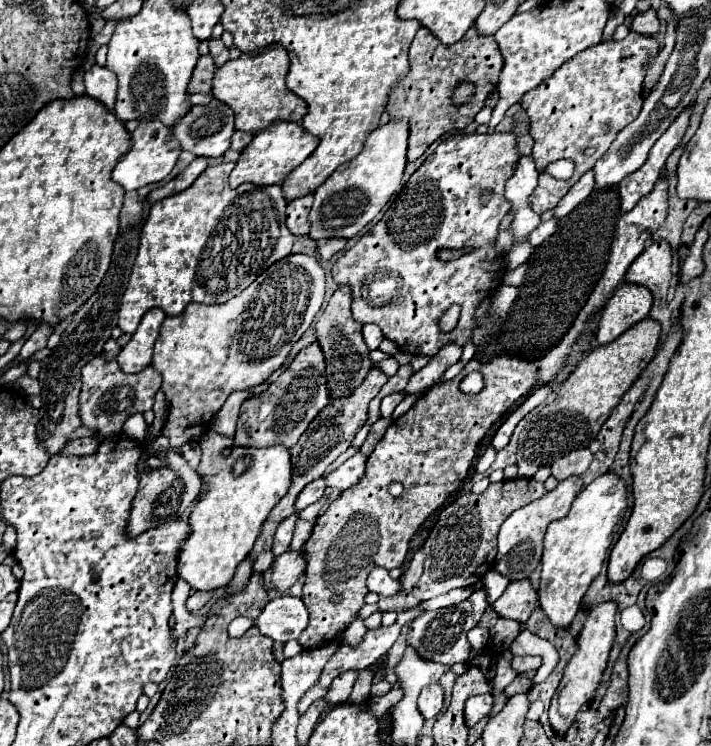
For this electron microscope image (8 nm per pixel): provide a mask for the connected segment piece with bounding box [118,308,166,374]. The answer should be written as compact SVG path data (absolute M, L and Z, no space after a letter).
M152 308L144 314L138 330L132 334L130 342L118 354L118 364L124 372L136 374L150 364L152 348L160 334L160 326L162 326L164 318L166 318L166 314L160 308Z

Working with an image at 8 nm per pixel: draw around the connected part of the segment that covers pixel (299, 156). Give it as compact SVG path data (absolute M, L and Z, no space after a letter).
M274 122L270 128L254 134L252 142L242 150L230 174L230 186L238 188L244 182L252 182L256 186L282 186L282 180L286 180L286 176L314 152L318 142L320 140L308 134L298 122Z

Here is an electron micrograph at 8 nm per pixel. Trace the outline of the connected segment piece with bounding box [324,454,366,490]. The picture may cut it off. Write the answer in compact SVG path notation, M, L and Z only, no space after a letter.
M354 454L340 468L336 468L336 470L332 470L332 472L328 472L324 476L326 486L338 488L338 490L346 490L348 486L356 484L362 478L362 474L364 474L364 462L366 462L366 456Z

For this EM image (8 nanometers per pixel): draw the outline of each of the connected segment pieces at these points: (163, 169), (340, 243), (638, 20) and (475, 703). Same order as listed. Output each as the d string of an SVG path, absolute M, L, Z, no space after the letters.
M142 122L132 132L132 140L134 140L132 150L116 164L116 168L112 172L112 180L116 184L120 184L126 192L164 180L172 172L172 168L178 160L178 154L180 154L178 140L174 138L172 130L168 126L162 126L162 122Z
M330 238L330 240L320 240L318 242L318 254L322 260L330 260L336 252L340 252L346 246L346 240L342 238Z
M646 10L642 14L636 14L634 20L632 20L632 30L638 32L638 34L644 34L644 36L652 36L660 30L660 20L656 16L656 10Z
M480 694L480 696L468 698L466 708L464 708L466 726L474 726L478 720L486 718L490 710L492 710L492 694Z

